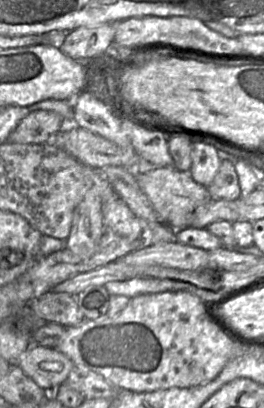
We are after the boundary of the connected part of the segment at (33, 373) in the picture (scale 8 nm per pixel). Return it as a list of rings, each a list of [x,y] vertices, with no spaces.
[[[33,344],[19,358],[19,367],[41,388],[53,391],[63,385],[75,364],[54,347]]]

